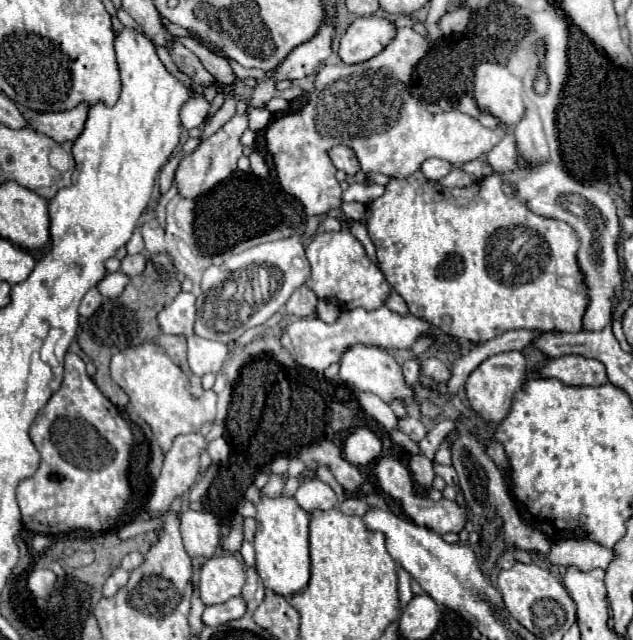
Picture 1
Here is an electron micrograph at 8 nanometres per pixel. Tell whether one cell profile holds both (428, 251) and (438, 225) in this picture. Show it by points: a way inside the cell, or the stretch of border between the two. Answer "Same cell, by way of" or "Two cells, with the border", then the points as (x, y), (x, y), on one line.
Same cell, by way of (436, 238)

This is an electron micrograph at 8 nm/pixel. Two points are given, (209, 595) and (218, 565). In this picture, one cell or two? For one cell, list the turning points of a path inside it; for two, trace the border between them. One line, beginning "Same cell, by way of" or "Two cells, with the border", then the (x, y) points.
Same cell, by way of (206, 576)

